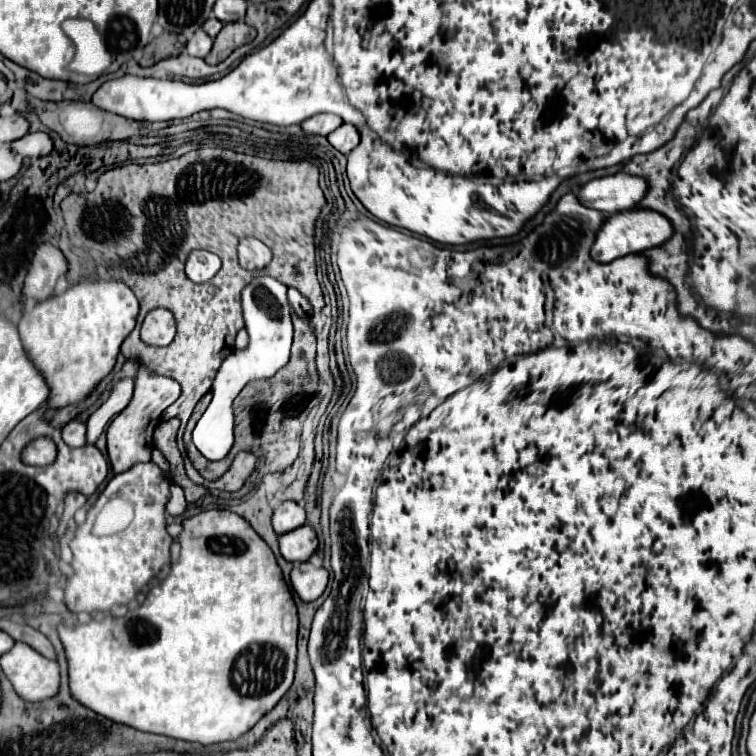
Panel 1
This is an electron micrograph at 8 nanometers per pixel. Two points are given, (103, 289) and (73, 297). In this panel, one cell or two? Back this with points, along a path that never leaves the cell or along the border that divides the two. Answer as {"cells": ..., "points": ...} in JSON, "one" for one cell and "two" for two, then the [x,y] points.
{"cells":"one","points":[[88,288]]}

